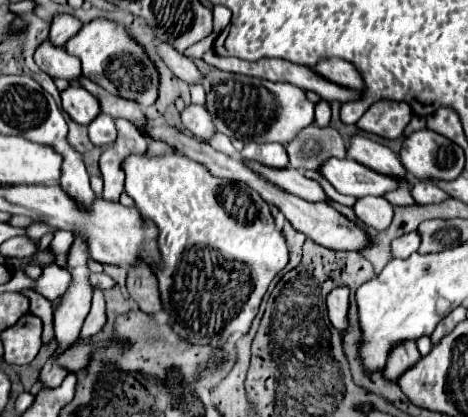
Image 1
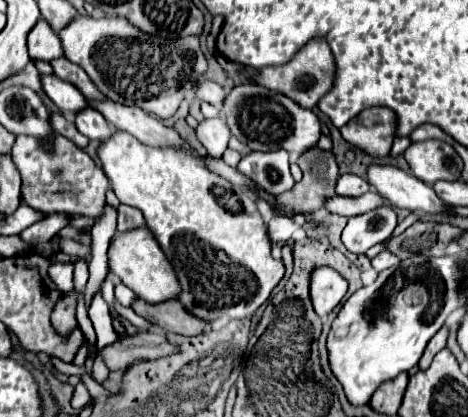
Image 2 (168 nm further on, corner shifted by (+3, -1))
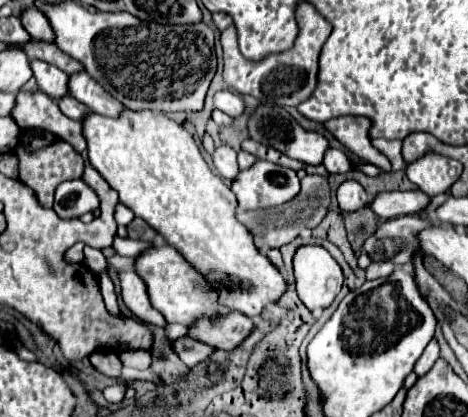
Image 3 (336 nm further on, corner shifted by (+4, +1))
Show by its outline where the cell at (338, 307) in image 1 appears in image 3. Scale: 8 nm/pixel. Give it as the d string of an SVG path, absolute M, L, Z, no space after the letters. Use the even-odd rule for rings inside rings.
M301 246L293 256L297 294L301 302L319 312L335 300L343 284L343 272L323 246Z

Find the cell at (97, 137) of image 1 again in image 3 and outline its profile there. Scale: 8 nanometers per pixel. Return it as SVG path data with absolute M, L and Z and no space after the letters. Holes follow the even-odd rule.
M65 96L57 104L59 104L61 112L73 120L83 120L83 116L87 114L87 108L81 102L77 102L73 96Z

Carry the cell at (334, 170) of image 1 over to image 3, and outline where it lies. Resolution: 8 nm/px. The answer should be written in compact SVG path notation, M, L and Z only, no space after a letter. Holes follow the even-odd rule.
M347 180L337 190L337 202L343 212L357 212L369 204L369 196L355 180Z

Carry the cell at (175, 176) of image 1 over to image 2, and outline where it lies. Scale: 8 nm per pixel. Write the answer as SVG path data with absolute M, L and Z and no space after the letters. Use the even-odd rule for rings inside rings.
M116 132L112 138L102 142L98 156L118 200L144 212L146 226L154 232L160 248L164 250L178 276L182 288L178 294L178 302L182 302L192 316L204 322L224 324L228 320L242 320L252 316L258 306L268 300L270 292L284 276L284 264L282 260L274 260L272 256L268 228L260 218L252 196L242 192L242 188L236 188L228 180L218 178L218 174L202 168L202 164L198 164L198 160L194 160L194 156L190 156L188 152L144 146L126 132Z

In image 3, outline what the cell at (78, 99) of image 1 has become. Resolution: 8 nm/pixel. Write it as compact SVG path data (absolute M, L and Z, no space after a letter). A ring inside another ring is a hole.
M31 60L31 70L33 70L33 76L35 76L41 92L51 96L53 100L59 100L61 96L67 94L69 76L63 70L55 68L43 60Z

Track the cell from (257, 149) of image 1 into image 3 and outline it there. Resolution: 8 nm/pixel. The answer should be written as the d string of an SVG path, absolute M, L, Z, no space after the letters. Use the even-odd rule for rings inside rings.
M257 160L249 170L239 174L237 182L231 184L231 190L237 196L239 210L257 210L293 200L301 190L301 182L295 170Z

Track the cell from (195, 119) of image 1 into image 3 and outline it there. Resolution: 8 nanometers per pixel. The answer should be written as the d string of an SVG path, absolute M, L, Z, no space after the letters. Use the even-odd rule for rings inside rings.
M223 144L221 148L215 148L213 162L215 162L219 174L225 180L229 180L229 182L237 180L237 176L239 176L241 170L239 170L239 164L237 164L237 152L233 148L229 148L227 144Z

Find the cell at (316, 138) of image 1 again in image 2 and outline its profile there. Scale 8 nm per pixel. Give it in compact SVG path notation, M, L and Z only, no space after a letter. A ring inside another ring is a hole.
M312 146L298 156L298 166L304 172L304 178L278 198L290 212L302 212L306 216L322 208L326 196L336 194L334 184L338 178L338 164L332 150Z

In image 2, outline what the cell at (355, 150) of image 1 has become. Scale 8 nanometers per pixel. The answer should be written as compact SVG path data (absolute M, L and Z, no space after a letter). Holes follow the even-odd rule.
M370 164L366 172L368 184L392 206L408 208L412 212L444 214L446 204L438 200L432 186L420 182L412 174L392 164Z

